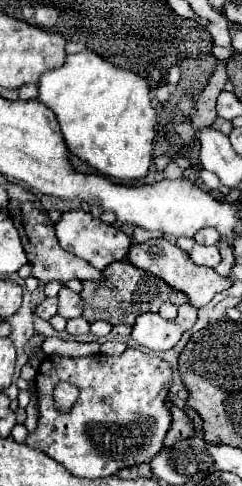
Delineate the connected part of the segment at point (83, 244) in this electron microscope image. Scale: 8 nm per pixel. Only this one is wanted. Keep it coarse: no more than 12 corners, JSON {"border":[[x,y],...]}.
{"border":[[83,210],[55,224],[59,244],[97,270],[127,256],[131,238]]}

